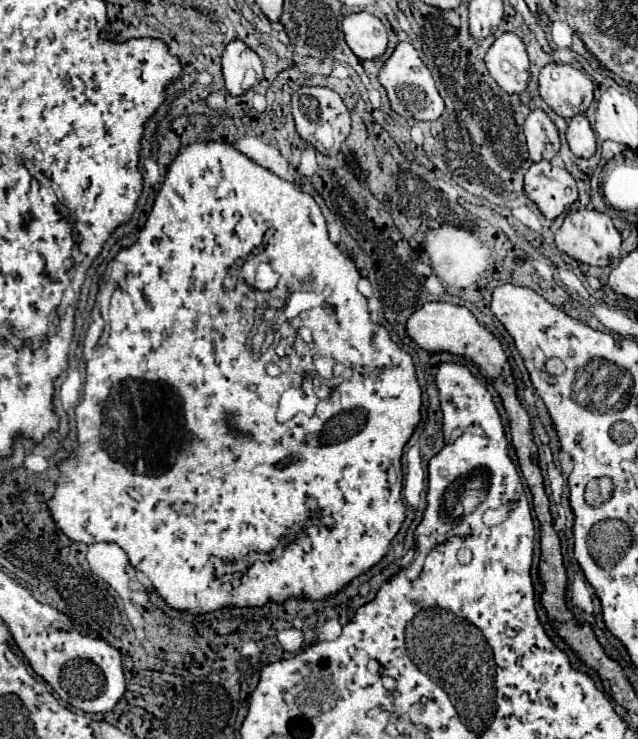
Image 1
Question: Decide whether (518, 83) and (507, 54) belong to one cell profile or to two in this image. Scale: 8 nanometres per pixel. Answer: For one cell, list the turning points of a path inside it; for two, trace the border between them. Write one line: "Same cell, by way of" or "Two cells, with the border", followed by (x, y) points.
Same cell, by way of (499, 73), (497, 62)

